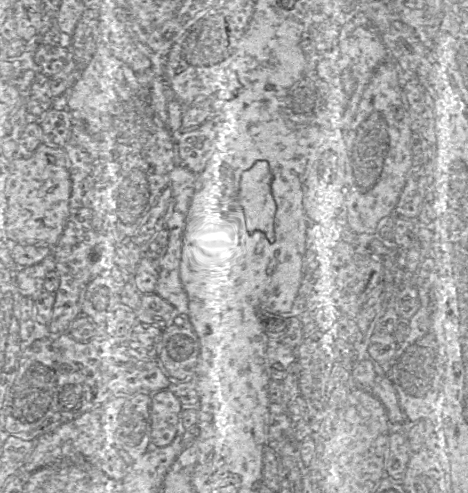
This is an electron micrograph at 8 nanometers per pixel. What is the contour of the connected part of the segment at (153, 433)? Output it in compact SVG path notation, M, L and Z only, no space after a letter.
M168 390L153 393L151 399L149 448L154 450L174 440L182 407L176 396Z

